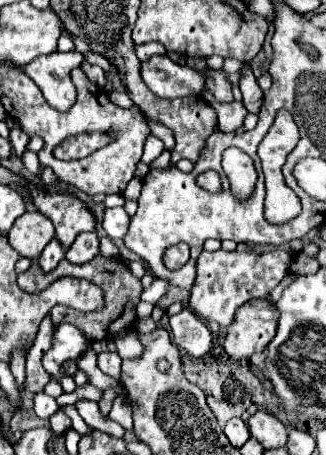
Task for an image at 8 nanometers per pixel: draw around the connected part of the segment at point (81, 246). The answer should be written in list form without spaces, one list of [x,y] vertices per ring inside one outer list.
[[[89,231],[89,233],[81,233],[75,243],[67,249],[67,259],[75,265],[83,265],[91,259],[95,259],[99,255],[99,239],[97,233]]]

